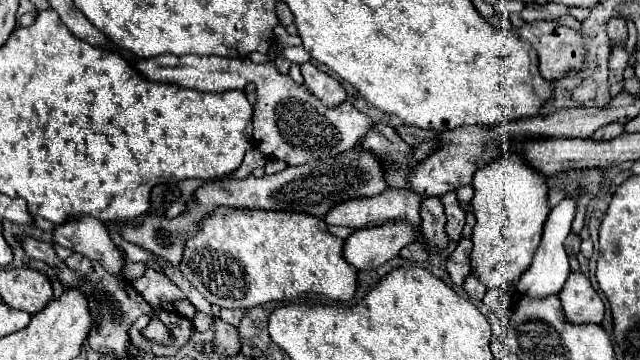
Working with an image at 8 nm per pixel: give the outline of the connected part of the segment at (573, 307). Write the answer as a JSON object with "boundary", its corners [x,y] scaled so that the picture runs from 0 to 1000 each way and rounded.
{"boundary":[[[906,750],[891,756],[872,828],[878,839],[884,883],[894,900],[938,900],[944,883],[944,844],[934,811],[925,800],[922,778]]]}

